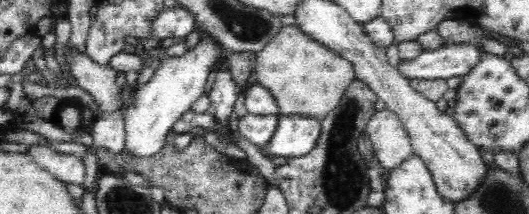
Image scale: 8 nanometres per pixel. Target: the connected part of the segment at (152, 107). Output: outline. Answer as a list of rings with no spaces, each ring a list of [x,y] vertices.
[[[204,32],[200,43],[192,51],[187,51],[178,58],[166,55],[148,83],[133,86],[130,97],[126,101],[126,107],[121,111],[122,122],[124,122],[124,154],[143,160],[154,159],[160,155],[160,152],[168,145],[168,141],[171,140],[173,128],[177,122],[181,121],[187,112],[190,112],[190,107],[205,93],[204,85],[207,83],[211,68],[215,62],[224,59],[225,55],[226,53],[221,51],[219,45]]]

